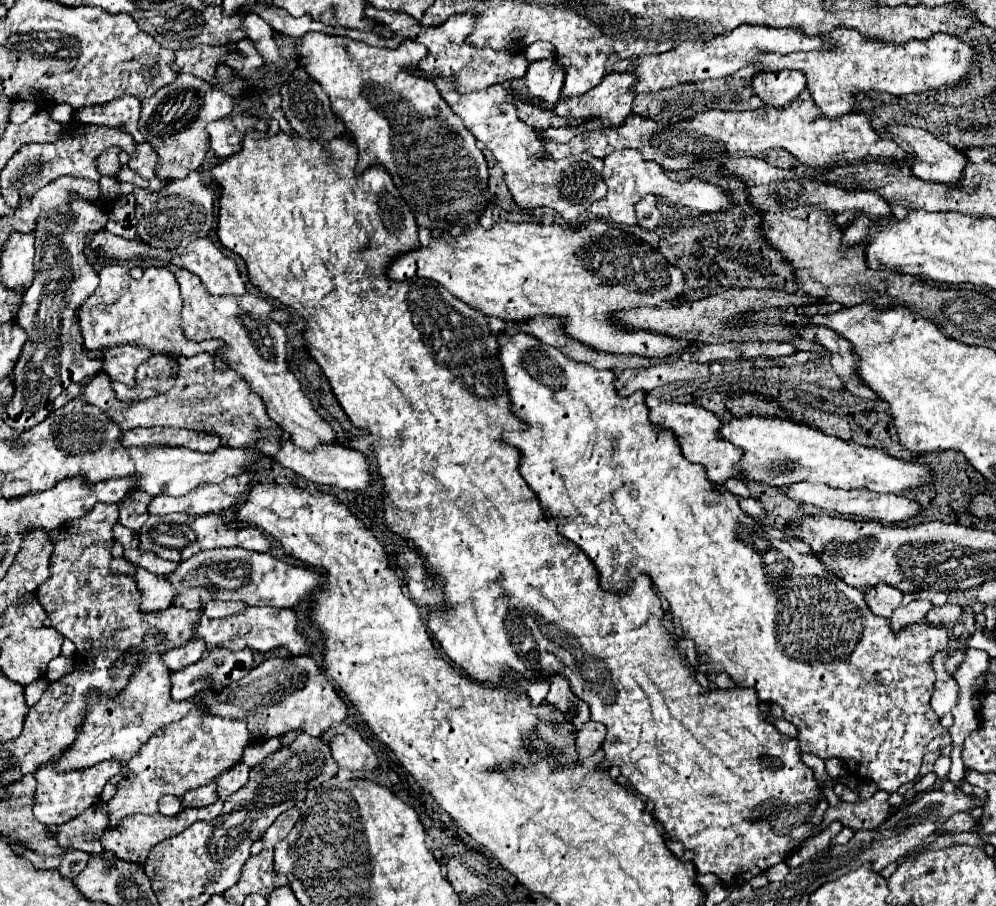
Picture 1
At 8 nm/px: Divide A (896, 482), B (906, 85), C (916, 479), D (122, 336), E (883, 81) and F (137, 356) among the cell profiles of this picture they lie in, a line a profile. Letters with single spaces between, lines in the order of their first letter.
A C
B E
D
F

